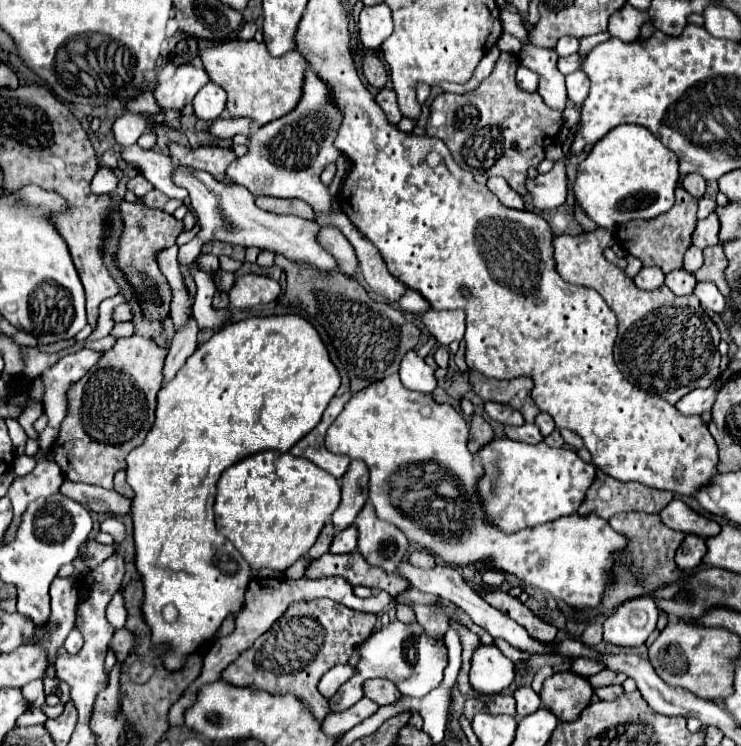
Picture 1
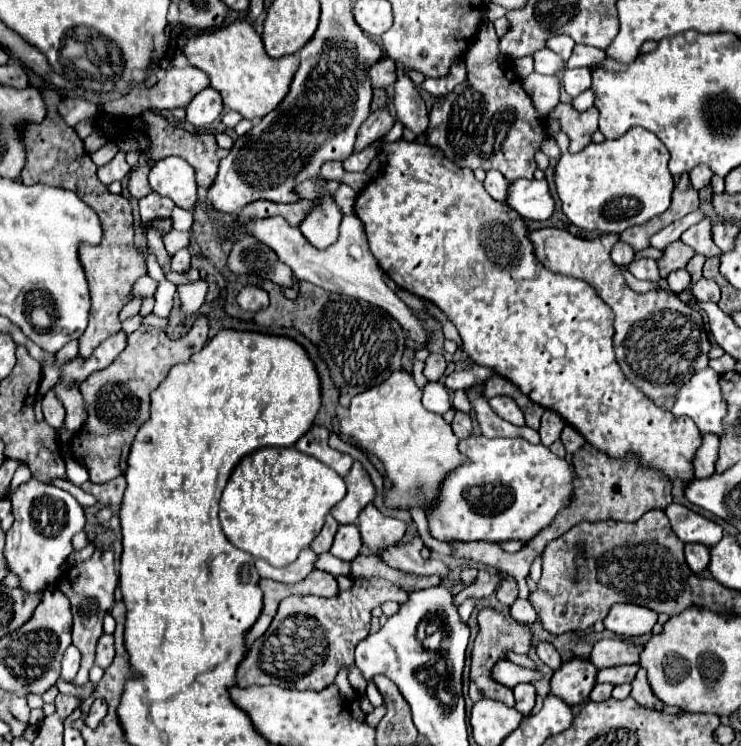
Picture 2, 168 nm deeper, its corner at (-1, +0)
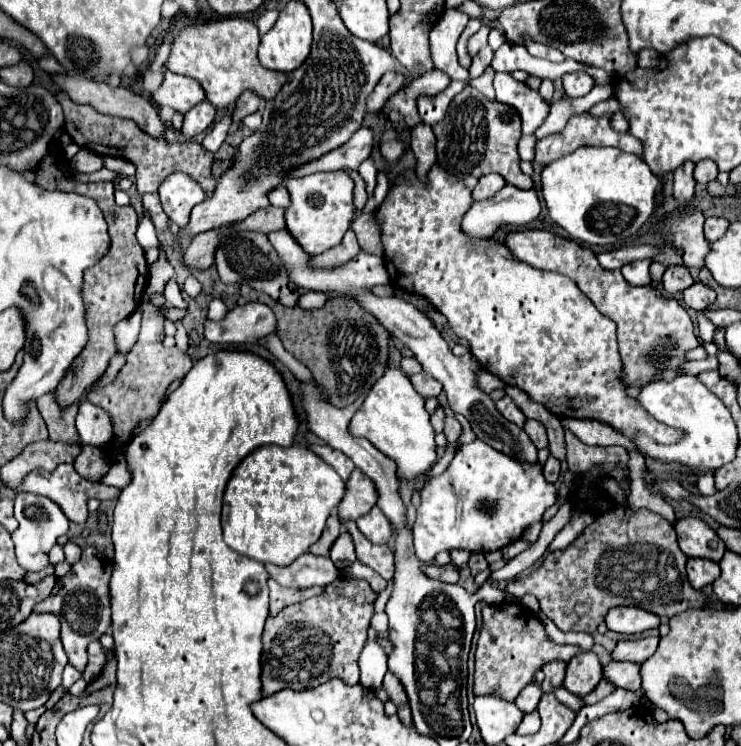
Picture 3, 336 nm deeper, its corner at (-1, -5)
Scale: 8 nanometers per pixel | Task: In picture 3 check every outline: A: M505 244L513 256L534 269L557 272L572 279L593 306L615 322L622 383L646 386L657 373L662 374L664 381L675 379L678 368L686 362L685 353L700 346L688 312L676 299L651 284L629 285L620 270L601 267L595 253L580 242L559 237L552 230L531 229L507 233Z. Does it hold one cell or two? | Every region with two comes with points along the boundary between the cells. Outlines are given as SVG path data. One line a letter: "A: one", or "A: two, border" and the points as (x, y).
A: one

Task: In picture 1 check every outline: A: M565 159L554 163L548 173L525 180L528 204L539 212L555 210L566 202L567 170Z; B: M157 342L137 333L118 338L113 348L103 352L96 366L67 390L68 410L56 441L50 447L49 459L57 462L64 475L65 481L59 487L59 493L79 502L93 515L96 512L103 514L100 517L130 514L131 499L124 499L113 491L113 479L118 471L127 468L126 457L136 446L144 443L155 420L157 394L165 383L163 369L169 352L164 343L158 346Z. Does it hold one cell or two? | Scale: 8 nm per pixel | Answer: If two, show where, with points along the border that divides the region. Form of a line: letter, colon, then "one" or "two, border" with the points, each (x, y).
A: one
B: two, border (65, 480), (82, 481), (91, 485), (112, 489)

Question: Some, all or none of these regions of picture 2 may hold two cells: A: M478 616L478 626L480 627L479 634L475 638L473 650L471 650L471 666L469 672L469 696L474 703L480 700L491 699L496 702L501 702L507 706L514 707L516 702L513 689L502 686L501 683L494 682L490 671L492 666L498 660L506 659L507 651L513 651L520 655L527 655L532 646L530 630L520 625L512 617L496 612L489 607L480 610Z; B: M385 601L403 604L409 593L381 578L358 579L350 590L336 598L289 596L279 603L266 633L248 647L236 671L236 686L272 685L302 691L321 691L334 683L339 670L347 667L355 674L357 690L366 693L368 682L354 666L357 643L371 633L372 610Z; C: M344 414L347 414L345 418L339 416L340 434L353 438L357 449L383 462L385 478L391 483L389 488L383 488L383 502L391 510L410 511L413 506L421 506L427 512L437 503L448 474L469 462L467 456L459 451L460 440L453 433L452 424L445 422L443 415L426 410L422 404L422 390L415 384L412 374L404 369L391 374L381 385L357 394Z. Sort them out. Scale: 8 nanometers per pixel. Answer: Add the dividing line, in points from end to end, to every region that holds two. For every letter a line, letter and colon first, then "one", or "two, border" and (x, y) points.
A: one
B: one
C: one

